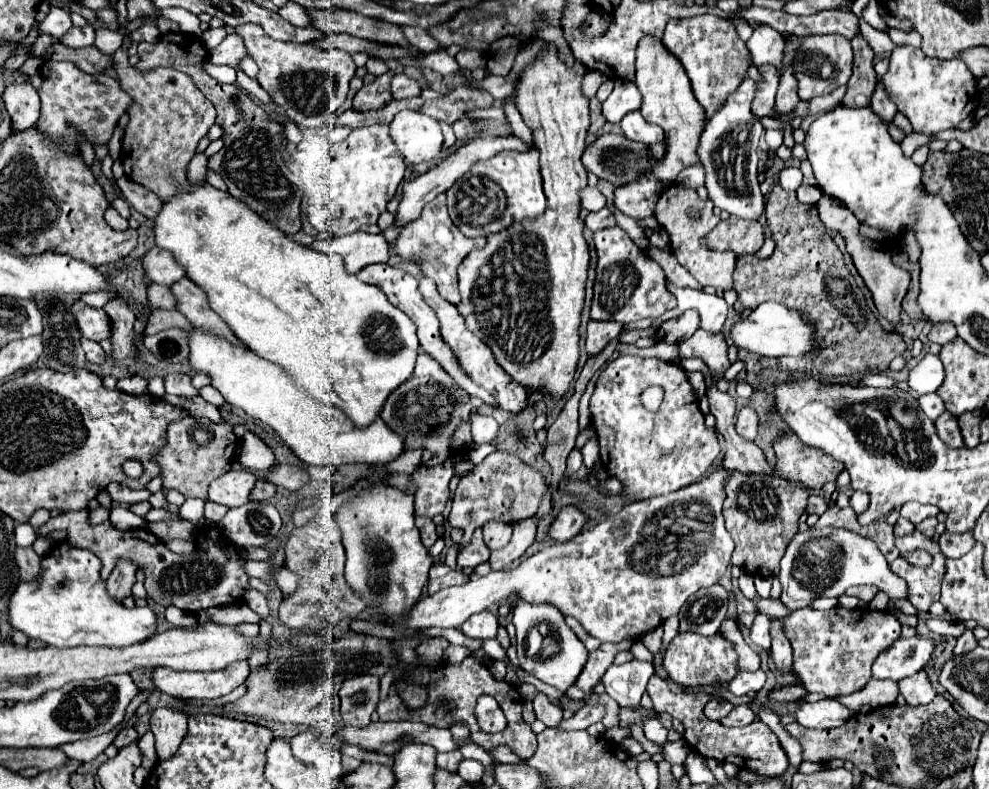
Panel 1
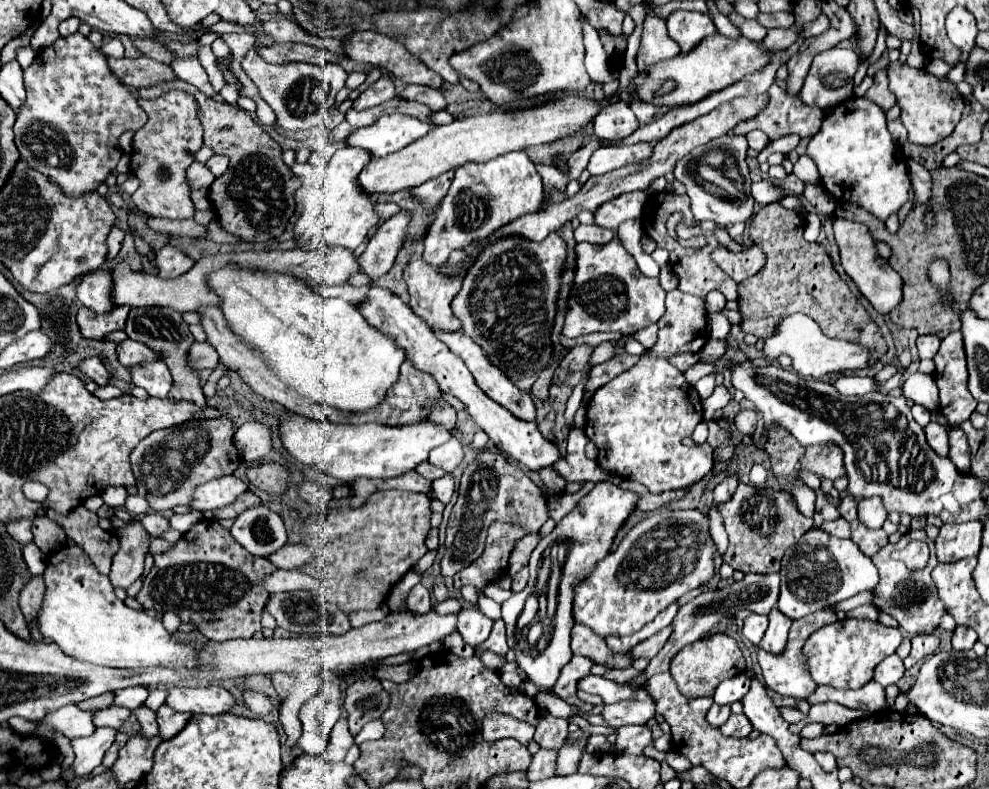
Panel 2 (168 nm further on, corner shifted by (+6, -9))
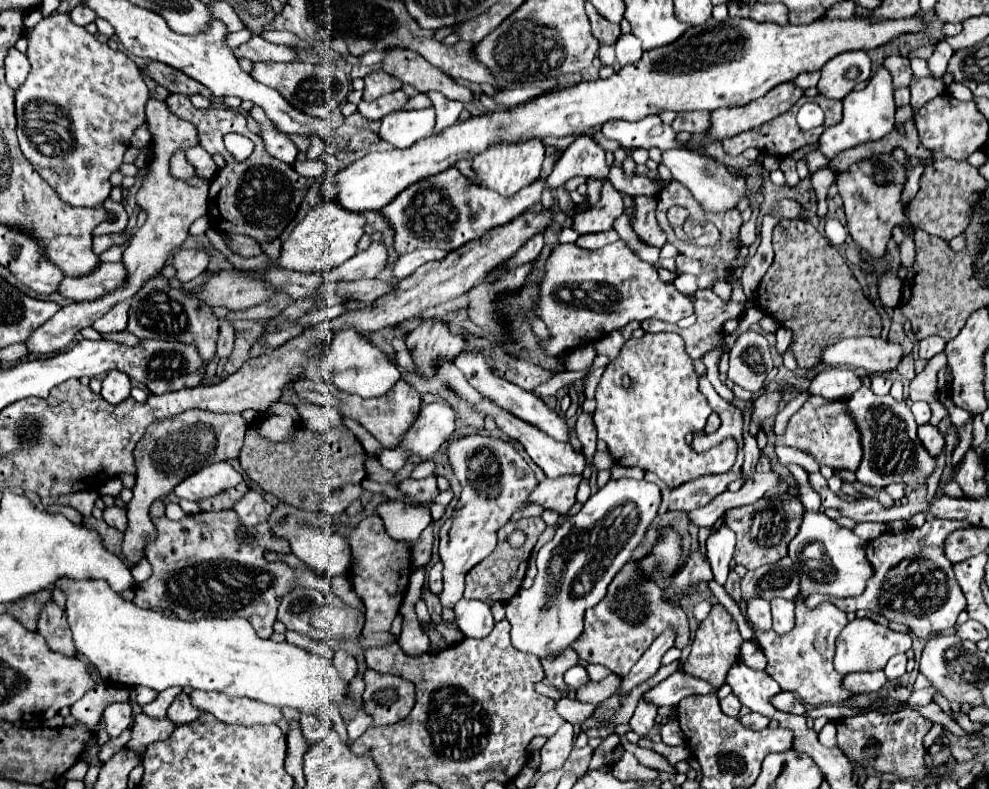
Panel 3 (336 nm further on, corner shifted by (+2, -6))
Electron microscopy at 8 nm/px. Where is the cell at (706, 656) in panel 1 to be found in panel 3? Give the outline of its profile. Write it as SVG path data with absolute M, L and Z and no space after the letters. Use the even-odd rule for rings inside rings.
M715 605L711 615L697 629L697 635L691 645L691 653L683 663L683 671L691 673L699 679L711 681L711 685L715 685L715 687L721 687L725 683L725 677L727 677L731 665L735 661L739 661L741 643L743 643L743 639L739 635L737 621L731 617L731 613L723 605Z

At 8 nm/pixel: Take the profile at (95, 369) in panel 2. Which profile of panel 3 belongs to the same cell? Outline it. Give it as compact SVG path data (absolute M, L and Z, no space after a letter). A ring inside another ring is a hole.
M109 373L103 379L101 395L109 403L125 401L129 397L129 391L131 391L131 381L129 381L129 377L125 373Z

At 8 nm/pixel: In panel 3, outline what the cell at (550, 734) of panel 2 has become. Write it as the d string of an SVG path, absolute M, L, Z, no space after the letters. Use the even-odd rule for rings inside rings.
M565 723L559 733L555 733L553 737L547 739L547 743L541 747L541 765L539 771L541 773L549 773L549 771L557 771L563 767L563 763L567 761L571 749L573 749L573 725Z

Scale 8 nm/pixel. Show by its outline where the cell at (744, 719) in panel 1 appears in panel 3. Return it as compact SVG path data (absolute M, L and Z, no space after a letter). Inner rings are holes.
M747 713L745 717L741 717L743 725L747 725L749 729L755 729L755 731L761 731L769 725L769 717L761 715L761 713Z

